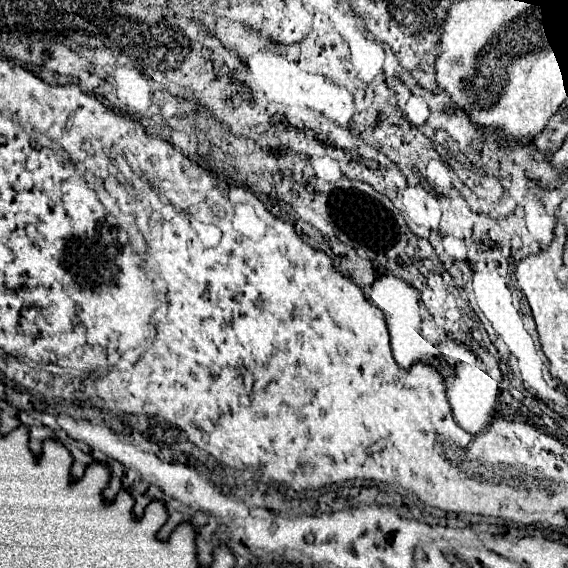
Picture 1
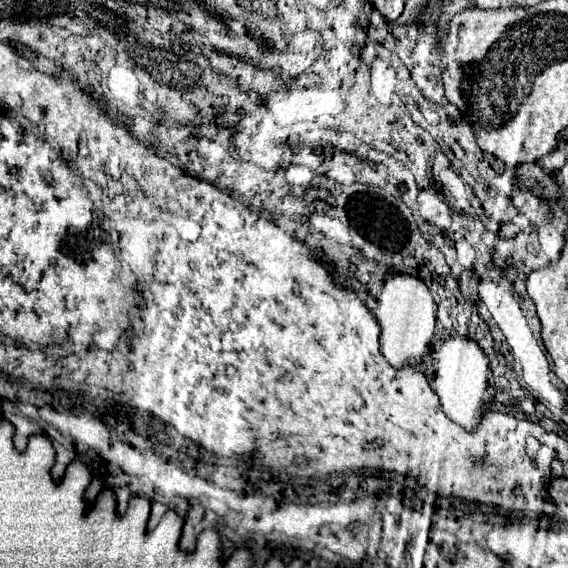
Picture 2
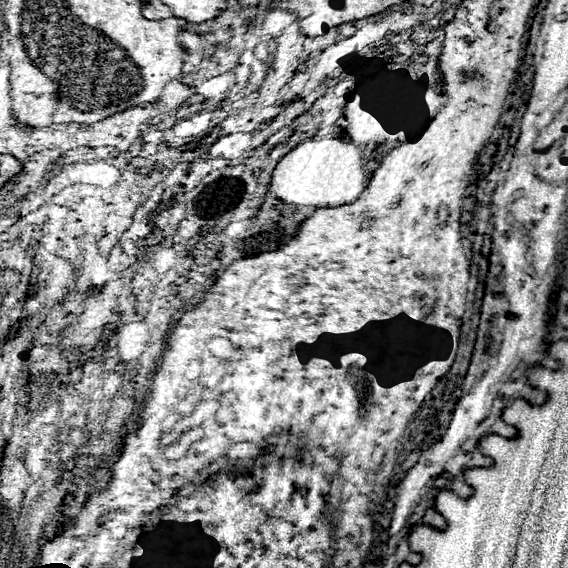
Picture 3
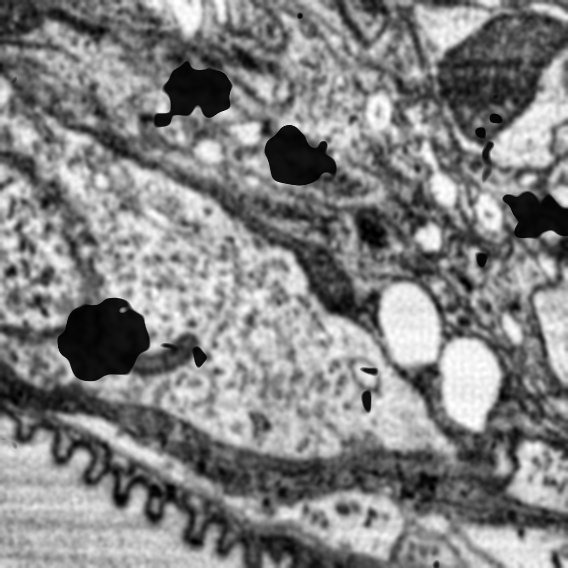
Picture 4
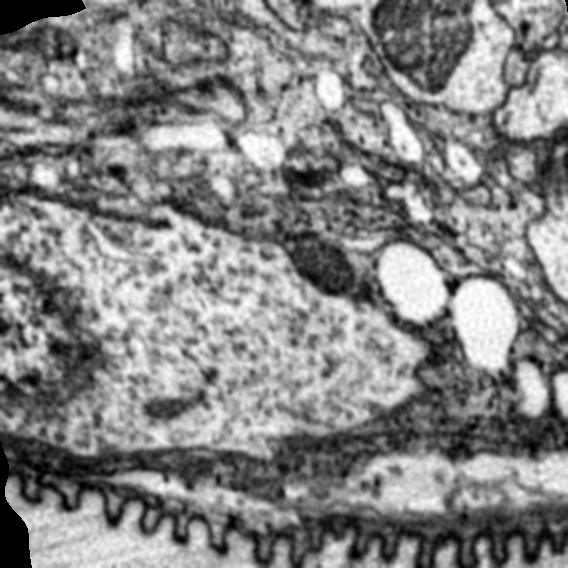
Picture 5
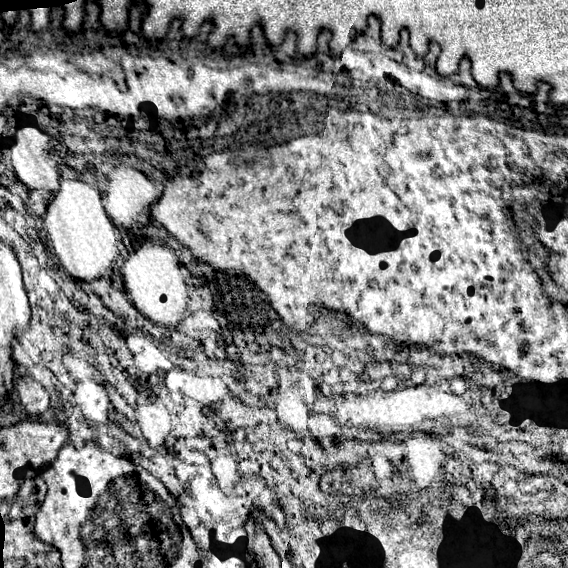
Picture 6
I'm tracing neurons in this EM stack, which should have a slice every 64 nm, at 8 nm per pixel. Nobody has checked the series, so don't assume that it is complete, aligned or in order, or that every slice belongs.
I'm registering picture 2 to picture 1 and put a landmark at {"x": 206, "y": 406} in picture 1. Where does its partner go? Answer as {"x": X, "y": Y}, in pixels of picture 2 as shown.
{"x": 185, "y": 396}

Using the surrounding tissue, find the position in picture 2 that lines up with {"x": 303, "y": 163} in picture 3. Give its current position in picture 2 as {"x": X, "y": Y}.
{"x": 417, "y": 303}

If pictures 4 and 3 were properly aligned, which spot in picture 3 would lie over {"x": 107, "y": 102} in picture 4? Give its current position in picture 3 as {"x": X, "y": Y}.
{"x": 88, "y": 449}

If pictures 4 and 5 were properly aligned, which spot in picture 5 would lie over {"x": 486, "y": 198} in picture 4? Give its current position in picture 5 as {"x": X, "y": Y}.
{"x": 454, "y": 140}

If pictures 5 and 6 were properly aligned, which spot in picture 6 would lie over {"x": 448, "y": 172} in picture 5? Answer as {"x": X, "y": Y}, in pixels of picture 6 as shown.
{"x": 109, "y": 399}

